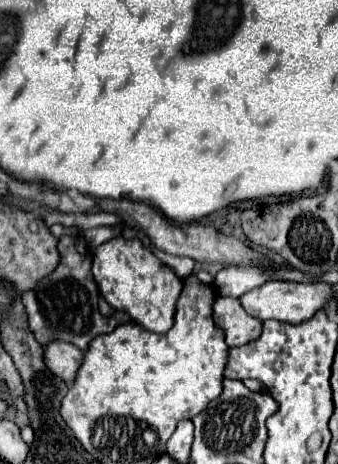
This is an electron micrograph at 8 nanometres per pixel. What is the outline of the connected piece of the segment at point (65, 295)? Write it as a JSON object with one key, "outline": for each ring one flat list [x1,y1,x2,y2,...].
{"outline":[[60,224,50,226,50,232,58,238,58,250,60,250,60,264,38,286,26,294,22,294,22,302,28,312,30,330,34,332,40,346,48,346,52,340,64,340,72,342,78,348,88,346,96,336,112,332,118,322,110,322,110,318,104,318,98,308,98,286,94,282,94,276,90,272,92,266,92,252,84,240,84,232,80,228,66,228]]}

